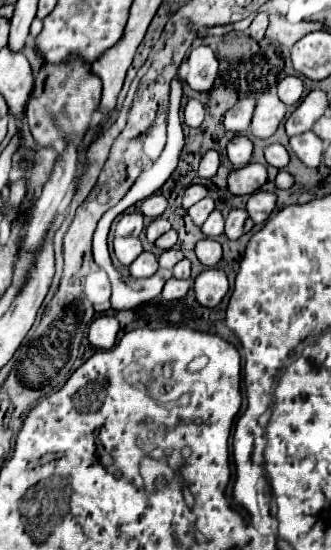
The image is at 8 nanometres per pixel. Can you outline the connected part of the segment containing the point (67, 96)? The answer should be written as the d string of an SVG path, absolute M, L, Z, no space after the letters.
M71 58L71 62L51 66L43 64L39 74L35 76L35 86L31 98L27 102L27 124L29 130L39 142L39 146L67 146L67 142L75 142L85 136L91 128L93 114L99 110L101 102L101 82L97 76L89 74L89 66L79 58Z

